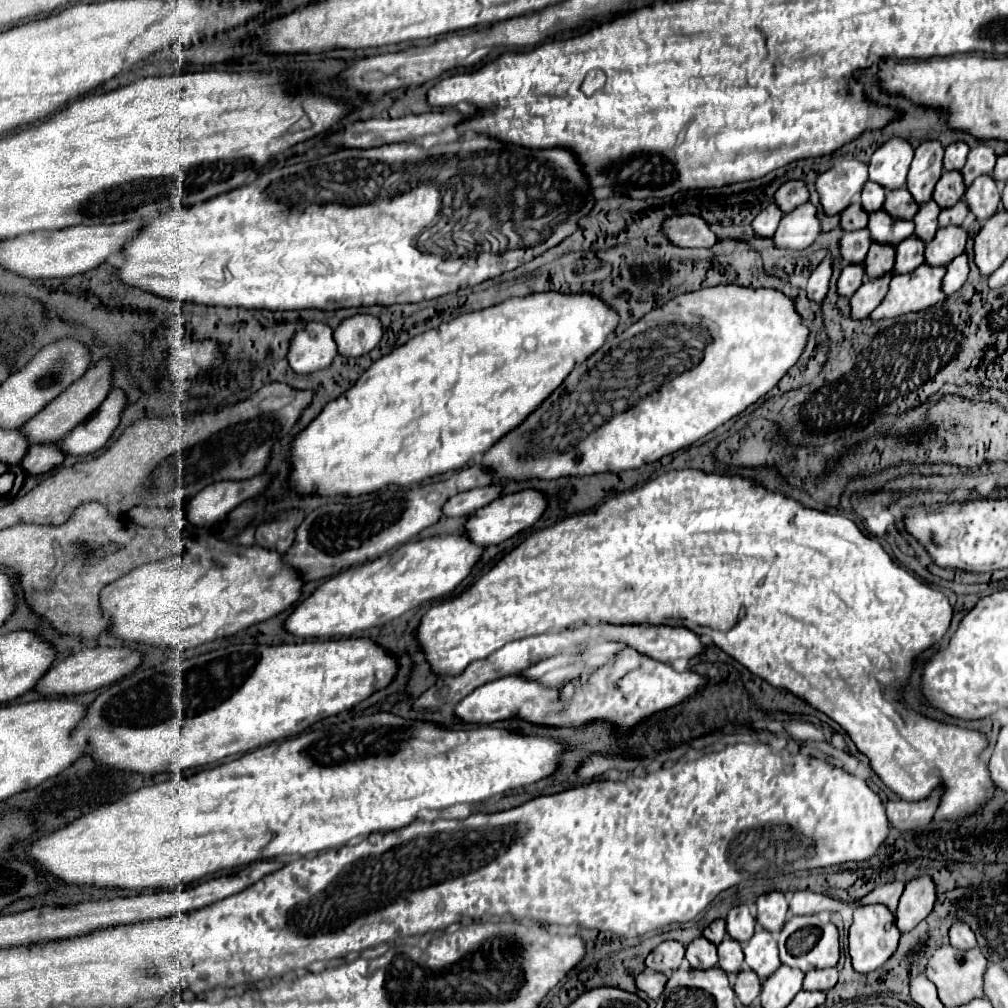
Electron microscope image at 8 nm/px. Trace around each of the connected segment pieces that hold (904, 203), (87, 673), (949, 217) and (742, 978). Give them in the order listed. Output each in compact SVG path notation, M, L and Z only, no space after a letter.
M901 187L897 191L889 191L887 199L885 199L885 207L883 207L889 215L901 217L901 219L913 219L915 213L919 211L917 201L913 199L913 195L909 195L907 187Z
M93 647L93 649L83 649L75 655L69 655L67 659L55 663L49 673L45 673L45 677L39 681L37 689L43 695L81 695L81 693L89 693L95 691L99 687L111 685L123 677L127 677L129 673L133 673L143 661L141 651L131 649L131 647Z
M961 199L957 205L941 209L939 225L941 225L941 227L945 227L945 225L961 225L967 213L969 213L969 207L965 205L965 199Z
M743 969L743 971L737 973L737 981L735 981L733 989L735 989L739 1001L743 1005L749 1005L761 993L761 981L759 981L759 977L757 977L755 971Z

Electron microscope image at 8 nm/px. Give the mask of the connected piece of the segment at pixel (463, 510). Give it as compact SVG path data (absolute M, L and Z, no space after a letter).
M487 485L487 487L469 489L461 495L455 495L453 499L449 499L449 503L445 503L445 515L449 515L449 517L471 515L477 509L491 503L493 499L501 497L501 493L503 493L503 485Z

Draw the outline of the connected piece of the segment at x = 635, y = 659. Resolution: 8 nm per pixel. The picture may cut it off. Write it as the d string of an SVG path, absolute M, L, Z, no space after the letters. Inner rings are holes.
M623 647L615 655L613 663L601 665L595 671L591 671L587 683L583 683L581 677L575 677L557 687L547 687L537 681L529 681L523 675L509 675L477 687L455 707L455 715L461 717L465 723L495 723L501 719L511 719L511 715L515 715L529 723L563 725L563 727L579 727L587 721L603 719L615 723L617 733L625 735L641 719L653 715L659 709L677 705L703 685L705 679L695 673L689 671L677 673L661 661L643 657L631 647ZM567 683L573 683L575 691L573 697L563 699L561 693Z

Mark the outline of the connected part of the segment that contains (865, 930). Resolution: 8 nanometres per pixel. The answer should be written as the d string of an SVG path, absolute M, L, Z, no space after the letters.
M881 903L859 905L853 913L853 925L849 927L849 955L857 973L871 973L881 967L897 949L901 931L895 925L895 915Z

